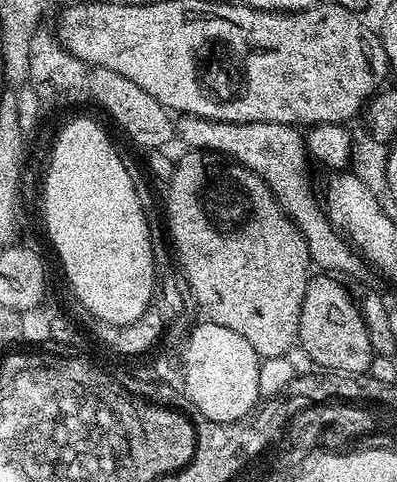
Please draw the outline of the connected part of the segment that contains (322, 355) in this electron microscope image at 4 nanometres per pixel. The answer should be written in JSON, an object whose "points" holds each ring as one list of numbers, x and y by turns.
{"points":[[318,273,310,280,300,309,297,346,312,357,318,369,361,375,369,372,375,354,368,341,366,316,358,307,355,296,346,292,346,287,337,278]]}

